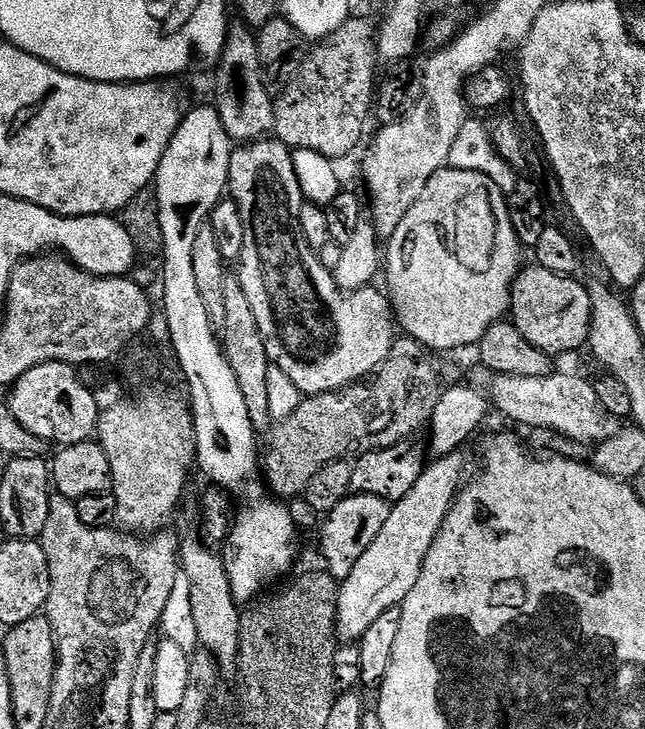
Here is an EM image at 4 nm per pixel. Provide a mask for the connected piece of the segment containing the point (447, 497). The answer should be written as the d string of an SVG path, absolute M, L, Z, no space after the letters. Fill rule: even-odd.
M455 452L433 459L425 467L422 478L414 482L410 494L392 504L386 526L382 526L378 538L370 542L370 550L358 558L354 570L350 570L350 578L340 584L336 634L341 641L360 641L362 634L370 630L381 614L386 614L386 610L391 608L400 608L410 590L414 590L414 582L418 582L422 574L426 554L430 554L430 546L451 510L457 492L465 483L462 457L460 452Z

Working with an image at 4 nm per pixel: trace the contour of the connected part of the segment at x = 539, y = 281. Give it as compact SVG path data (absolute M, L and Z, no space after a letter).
M539 266L531 267L520 271L512 284L511 323L515 324L522 338L527 338L532 345L538 346L538 350L553 358L560 358L563 352L576 352L580 347L585 347L588 344L588 335L592 333L592 299L588 293L588 284L579 284L576 276L563 276Z

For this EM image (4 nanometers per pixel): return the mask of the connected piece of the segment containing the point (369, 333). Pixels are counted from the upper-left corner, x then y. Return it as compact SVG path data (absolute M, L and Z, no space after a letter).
M275 138L254 140L250 144L239 145L233 151L230 158L227 191L230 193L231 199L236 201L238 210L242 210L242 222L246 230L246 238L242 241L242 254L238 261L238 267L240 267L238 279L242 290L246 294L246 298L250 302L250 310L254 310L254 319L258 321L258 330L262 334L262 342L266 346L266 354L268 355L271 367L282 370L282 374L286 374L286 378L290 378L290 382L294 382L296 391L305 397L326 394L327 392L337 392L340 388L346 388L350 384L363 381L367 377L364 376L367 372L368 375L375 373L376 369L392 355L392 345L398 339L398 328L394 323L394 313L389 297L381 289L380 293L376 286L360 288L357 292L343 292L338 286L336 279L332 277L332 268L329 265L324 265L316 257L319 256L317 249L311 248L306 242L306 238L302 234L302 226L300 225L300 211L306 201L304 191L302 191L298 182L293 149L288 148Z

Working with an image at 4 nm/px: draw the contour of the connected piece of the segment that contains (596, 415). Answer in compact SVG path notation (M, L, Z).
M557 370L546 378L518 378L493 375L490 404L508 420L525 424L525 429L544 429L556 433L565 441L577 440L580 444L595 446L614 438L622 427L621 417L610 414L598 399L596 385L591 379L583 380L572 372Z

